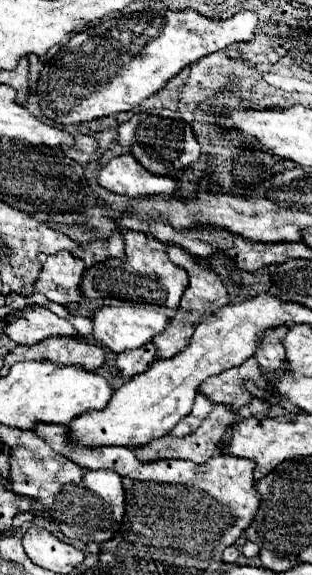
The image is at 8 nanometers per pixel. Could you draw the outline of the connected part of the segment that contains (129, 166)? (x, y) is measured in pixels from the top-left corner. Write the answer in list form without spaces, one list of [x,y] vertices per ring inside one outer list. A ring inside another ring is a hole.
[[[129,152],[113,158],[99,172],[99,184],[111,192],[133,198],[171,196],[181,188],[181,182],[177,178],[159,176],[145,170]]]

